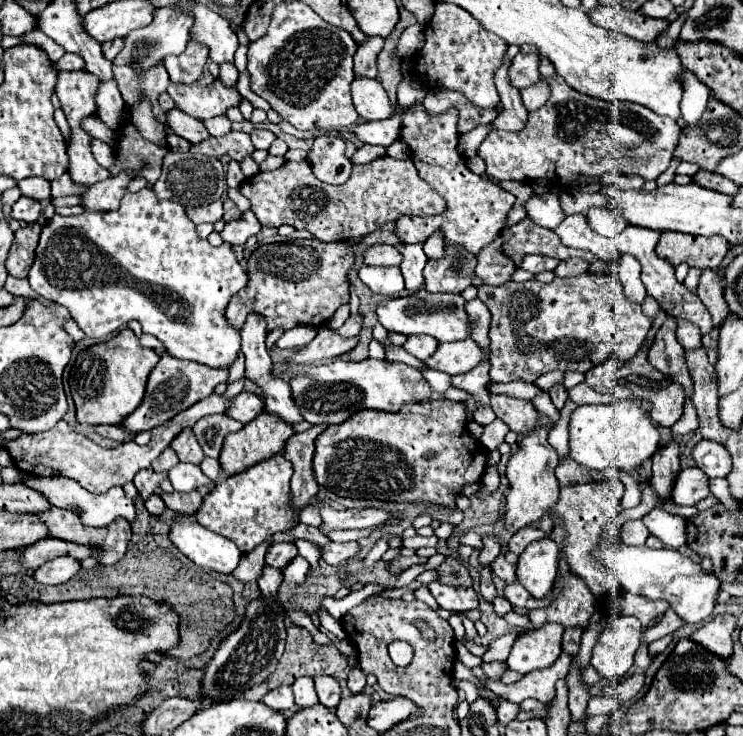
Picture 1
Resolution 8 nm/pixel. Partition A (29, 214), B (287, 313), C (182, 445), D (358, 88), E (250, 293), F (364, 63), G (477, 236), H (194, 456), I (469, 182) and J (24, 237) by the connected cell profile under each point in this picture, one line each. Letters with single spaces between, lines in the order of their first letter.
A
B E
C H
D
F
G I
J

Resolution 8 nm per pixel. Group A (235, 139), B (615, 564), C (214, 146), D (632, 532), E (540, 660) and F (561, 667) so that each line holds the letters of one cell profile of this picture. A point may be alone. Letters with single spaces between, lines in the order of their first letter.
A C
B
D
E
F

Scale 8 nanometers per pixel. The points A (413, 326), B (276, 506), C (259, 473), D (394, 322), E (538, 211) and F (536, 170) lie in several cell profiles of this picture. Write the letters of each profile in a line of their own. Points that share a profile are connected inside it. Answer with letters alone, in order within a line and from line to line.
A D
B C
E
F

